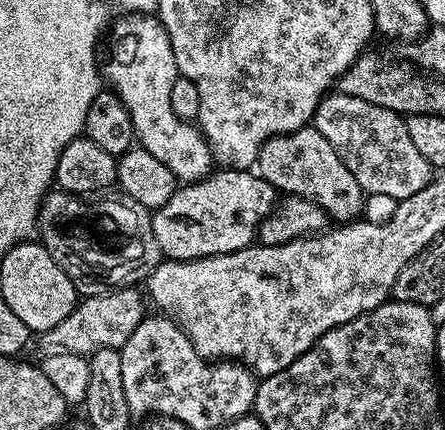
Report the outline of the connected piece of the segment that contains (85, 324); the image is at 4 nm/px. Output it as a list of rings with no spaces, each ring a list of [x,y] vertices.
[[[121,286],[119,290],[105,290],[103,294],[89,294],[52,330],[47,331],[46,338],[53,351],[65,350],[75,354],[90,356],[102,348],[119,350],[130,340],[130,332],[146,317],[146,298],[139,289]]]

